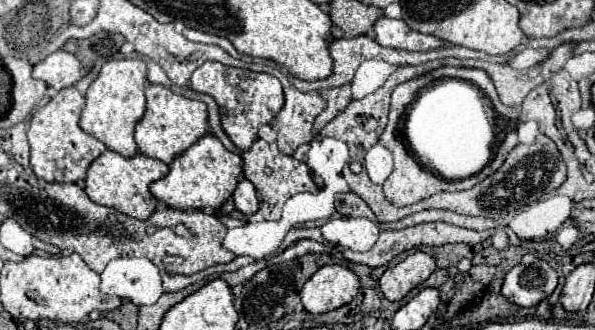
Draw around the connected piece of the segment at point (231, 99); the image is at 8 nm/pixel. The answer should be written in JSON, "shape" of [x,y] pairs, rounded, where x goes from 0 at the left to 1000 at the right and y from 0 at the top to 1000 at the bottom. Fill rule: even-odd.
{"shape":[[[348,185],[341,191],[324,227],[321,227],[321,258],[324,276],[355,288],[371,336],[371,379],[375,397],[385,409],[385,421],[405,452],[415,458],[422,433],[432,421],[432,391],[442,373],[452,373],[476,324],[476,264],[466,233],[449,227],[449,221],[429,221],[418,209],[398,209],[398,203],[382,203],[375,191]]]}

